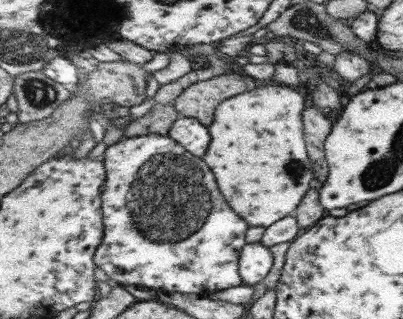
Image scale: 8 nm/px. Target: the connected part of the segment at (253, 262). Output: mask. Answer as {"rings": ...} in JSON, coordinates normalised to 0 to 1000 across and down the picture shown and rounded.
{"rings":[[[645,759],[618,762],[603,784],[593,812],[593,856],[605,887],[620,897],[650,884],[667,865],[680,837],[680,799],[667,774]]]}

